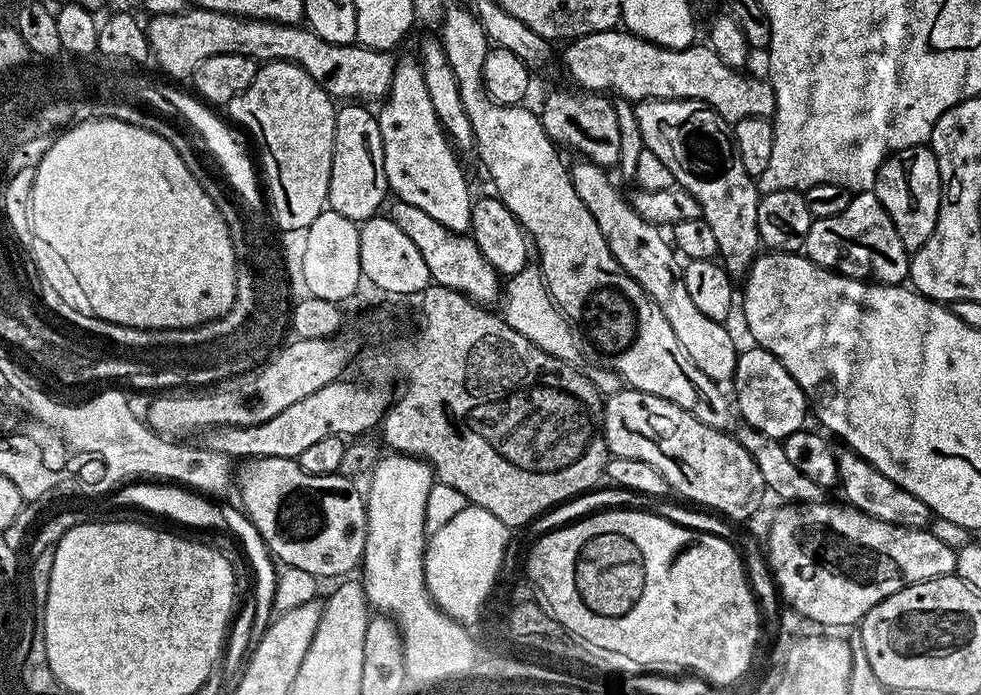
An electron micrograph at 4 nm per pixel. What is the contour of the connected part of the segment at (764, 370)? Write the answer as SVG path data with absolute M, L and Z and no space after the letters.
M751 346L736 357L736 369L730 381L730 388L736 391L734 408L747 427L758 430L770 438L784 441L787 436L801 431L805 427L804 419L810 416L808 396L790 378L790 370L770 354L770 350L759 346Z

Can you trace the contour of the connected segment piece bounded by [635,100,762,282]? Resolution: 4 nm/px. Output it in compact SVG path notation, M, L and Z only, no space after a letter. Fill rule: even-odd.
M642 100L635 105L635 109L645 148L666 165L670 174L674 174L676 187L686 189L697 200L702 219L708 223L718 241L718 256L724 268L732 275L733 281L743 281L762 252L758 234L758 202L762 193L757 181L746 174L746 166L742 166L742 158L733 140L734 132L728 121L697 100Z

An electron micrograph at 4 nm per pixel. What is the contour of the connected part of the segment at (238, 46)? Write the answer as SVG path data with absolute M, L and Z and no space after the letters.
M195 6L183 12L153 15L147 21L151 59L168 76L191 77L192 71L214 54L242 54L258 62L281 60L294 62L340 102L383 101L392 89L397 57L388 50L367 48L361 44L331 44L318 38L311 28L300 24L279 24L273 20L251 20L245 16L222 14Z

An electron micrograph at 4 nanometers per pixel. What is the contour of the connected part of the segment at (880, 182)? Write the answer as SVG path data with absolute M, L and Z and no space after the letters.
M919 144L892 153L878 170L874 191L886 214L890 214L890 222L894 222L894 230L898 230L898 238L902 238L902 246L906 246L908 253L926 246L930 234L934 234L934 226L938 226L940 209L940 171L931 147Z

